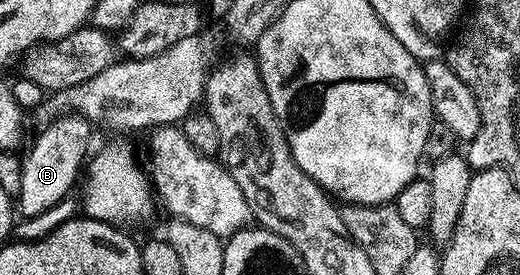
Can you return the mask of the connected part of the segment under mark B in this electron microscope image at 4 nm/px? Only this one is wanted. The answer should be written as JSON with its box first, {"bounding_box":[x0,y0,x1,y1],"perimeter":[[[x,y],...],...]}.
{"bounding_box":[17,112,93,217],"perimeter":[[[76,112],[58,115],[57,120],[47,127],[37,138],[28,156],[22,157],[23,170],[20,194],[17,197],[17,210],[22,217],[35,217],[66,199],[69,190],[76,185],[83,163],[91,147],[93,125],[85,116]]]}

